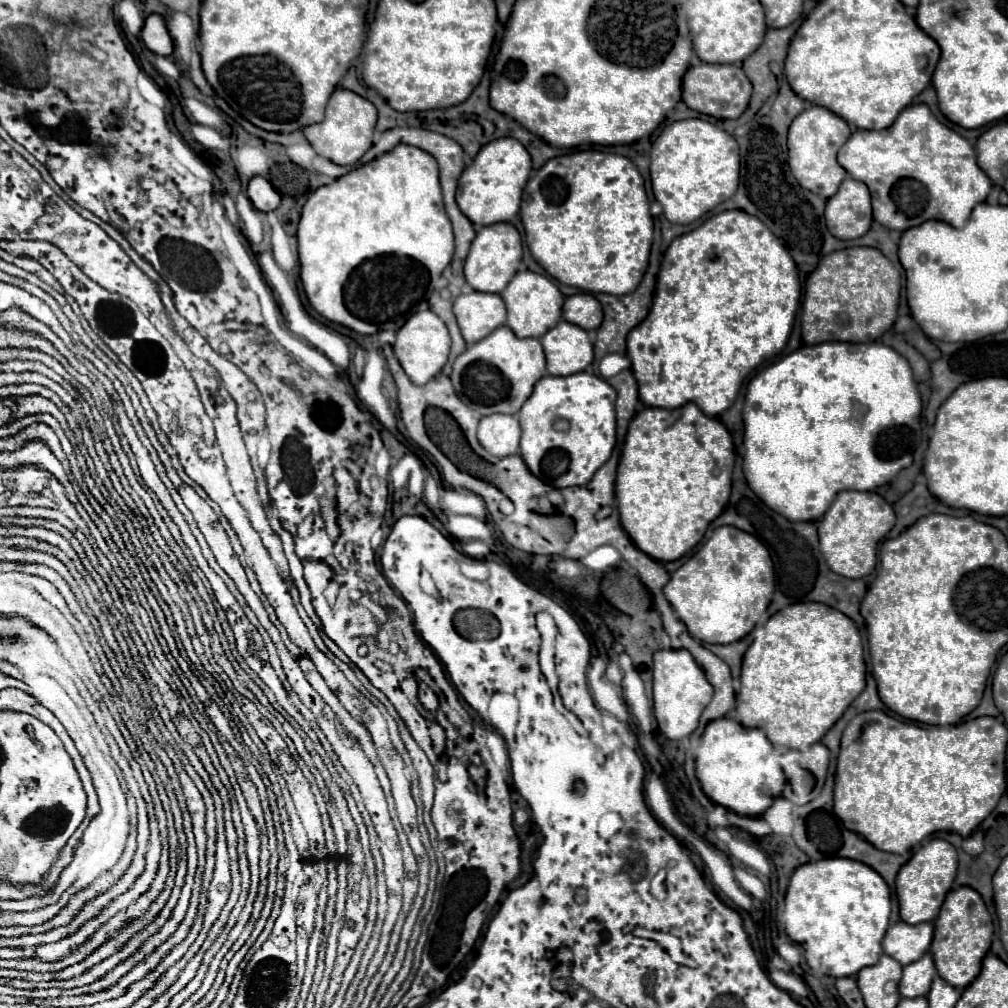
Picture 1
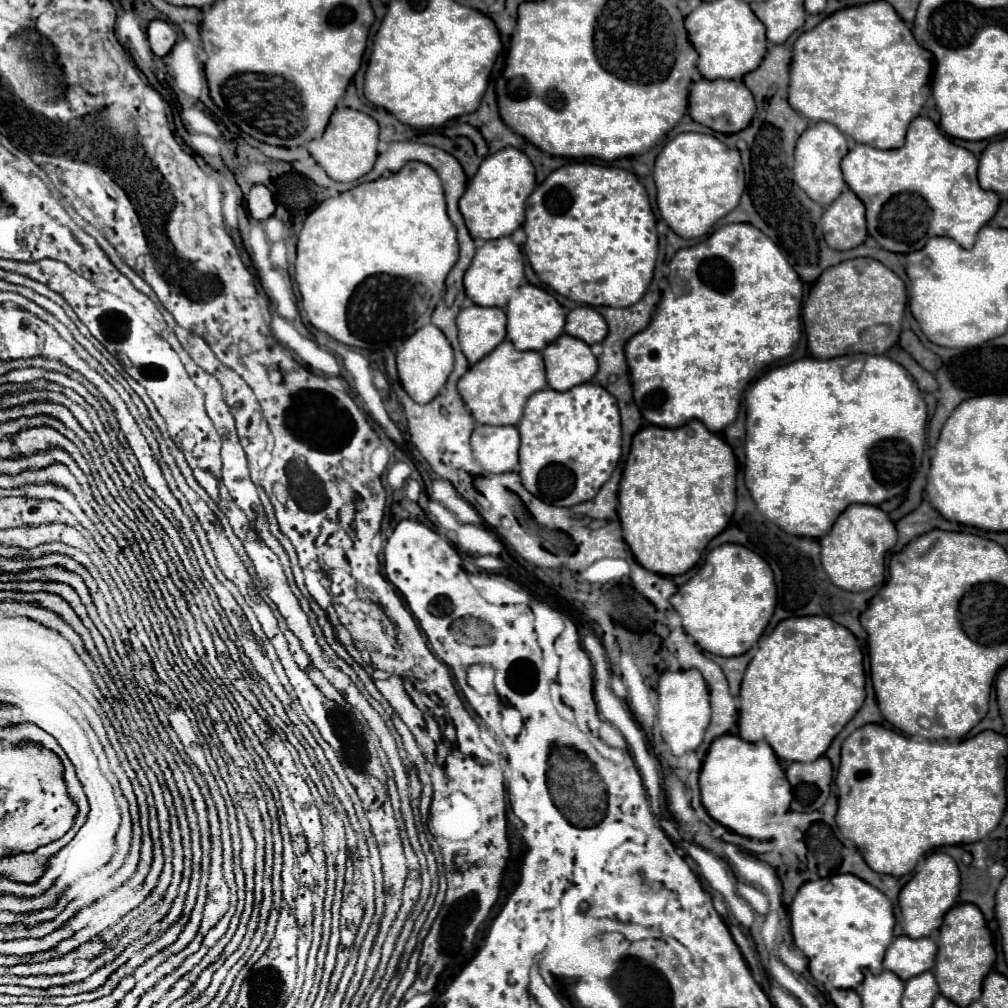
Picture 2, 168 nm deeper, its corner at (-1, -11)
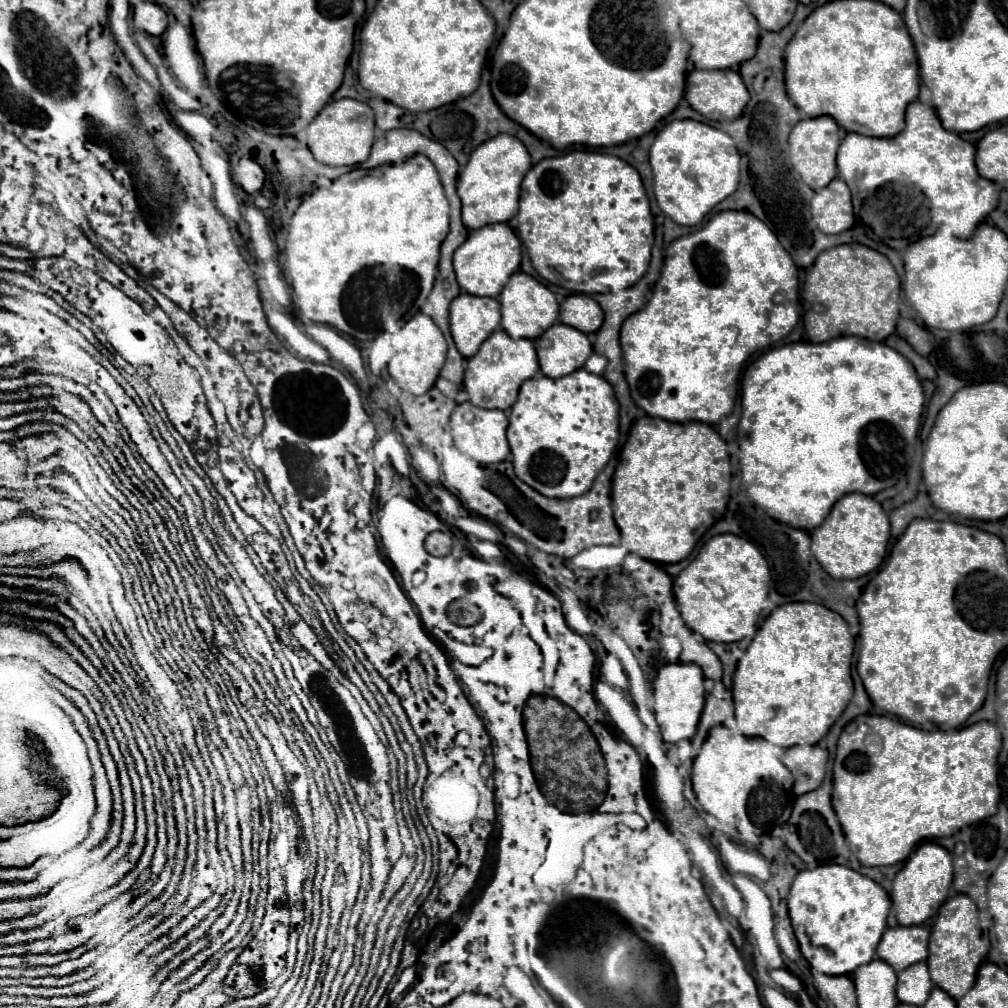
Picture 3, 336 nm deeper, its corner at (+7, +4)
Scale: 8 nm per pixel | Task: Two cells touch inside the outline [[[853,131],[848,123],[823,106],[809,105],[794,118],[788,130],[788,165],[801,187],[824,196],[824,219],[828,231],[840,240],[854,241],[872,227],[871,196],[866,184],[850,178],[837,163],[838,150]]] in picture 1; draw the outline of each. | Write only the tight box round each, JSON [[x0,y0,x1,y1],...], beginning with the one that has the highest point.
[[788,105,853,196],[824,177,874,241]]

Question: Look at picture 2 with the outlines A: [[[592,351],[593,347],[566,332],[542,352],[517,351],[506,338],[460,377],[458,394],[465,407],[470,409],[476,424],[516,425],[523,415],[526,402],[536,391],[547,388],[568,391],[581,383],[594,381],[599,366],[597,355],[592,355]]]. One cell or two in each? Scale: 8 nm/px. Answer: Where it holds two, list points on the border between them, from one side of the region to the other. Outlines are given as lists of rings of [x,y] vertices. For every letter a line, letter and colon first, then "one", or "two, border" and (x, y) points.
A: two, border (541, 352), (546, 382), (549, 387)

